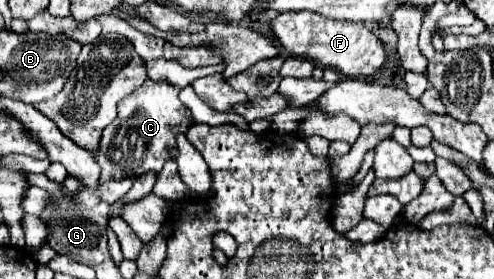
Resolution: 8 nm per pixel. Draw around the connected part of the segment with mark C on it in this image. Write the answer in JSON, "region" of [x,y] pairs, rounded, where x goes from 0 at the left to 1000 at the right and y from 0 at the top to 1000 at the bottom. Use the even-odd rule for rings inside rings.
{"region":[[[298,280],[273,330],[253,344],[241,373],[241,409],[237,437],[217,459],[217,495],[204,495],[204,530],[192,573],[204,588],[204,652],[217,645],[245,645],[253,631],[285,631],[294,616],[314,616],[322,624],[330,588],[346,566],[342,530],[354,523],[358,480],[374,480],[383,452],[395,444],[383,387],[374,387],[362,358],[362,308],[350,308],[334,287],[306,287]],[[249,502],[261,502],[261,545],[257,559],[245,566],[245,581],[233,581],[233,538],[249,538]]]}

